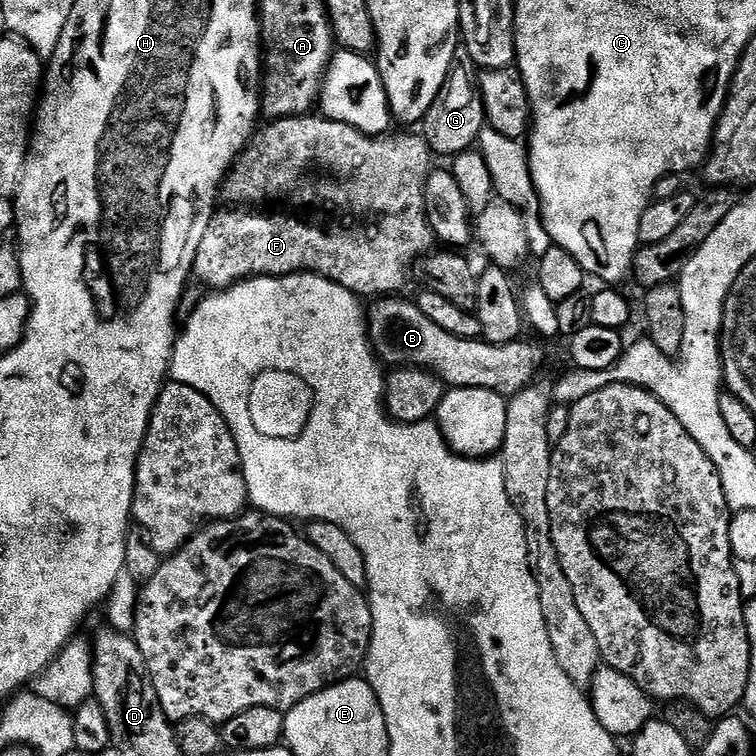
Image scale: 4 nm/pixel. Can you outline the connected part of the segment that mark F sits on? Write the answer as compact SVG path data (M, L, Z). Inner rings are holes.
M305 114L302 116L287 116L284 120L273 120L271 122L265 123L259 130L253 132L251 140L249 140L246 147L240 151L240 155L236 157L235 162L232 163L231 168L228 170L227 176L224 178L223 185L220 189L220 194L218 197L218 204L216 211L212 214L212 220L206 226L206 232L202 234L202 240L198 242L198 248L196 250L196 260L192 263L192 273L194 280L200 284L205 284L208 290L223 290L225 288L231 288L234 284L240 284L244 280L251 280L253 276L292 276L295 272L315 272L317 276L324 276L330 282L335 284L341 284L346 290L350 290L355 296L361 298L367 298L367 296L372 296L371 298L383 298L386 296L391 296L393 294L399 293L400 287L407 282L408 276L410 280L410 273L413 271L414 265L421 256L427 256L429 252L433 251L434 248L434 237L432 234L432 227L428 221L428 215L426 214L426 206L424 205L424 183L428 181L428 173L433 171L434 164L434 153L432 147L425 142L423 135L416 134L416 136L411 136L411 131L400 130L397 136L392 136L393 134L385 134L382 136L367 136L362 134L362 130L358 130L354 126L350 126L346 122L338 122L337 120L329 120L327 116L323 114ZM317 164L318 167L322 168L324 171L329 172L332 176L320 176L315 180L307 171Z

